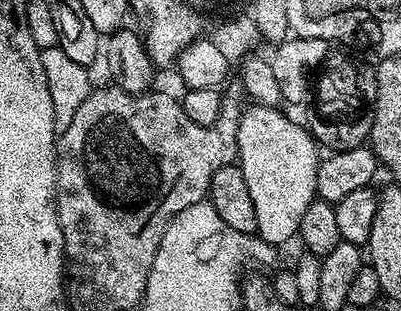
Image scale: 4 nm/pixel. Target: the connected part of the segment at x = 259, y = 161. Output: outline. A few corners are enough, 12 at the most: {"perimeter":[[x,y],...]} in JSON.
{"perimeter":[[243,109],[236,162],[257,237],[297,235],[320,147],[281,109]]}

